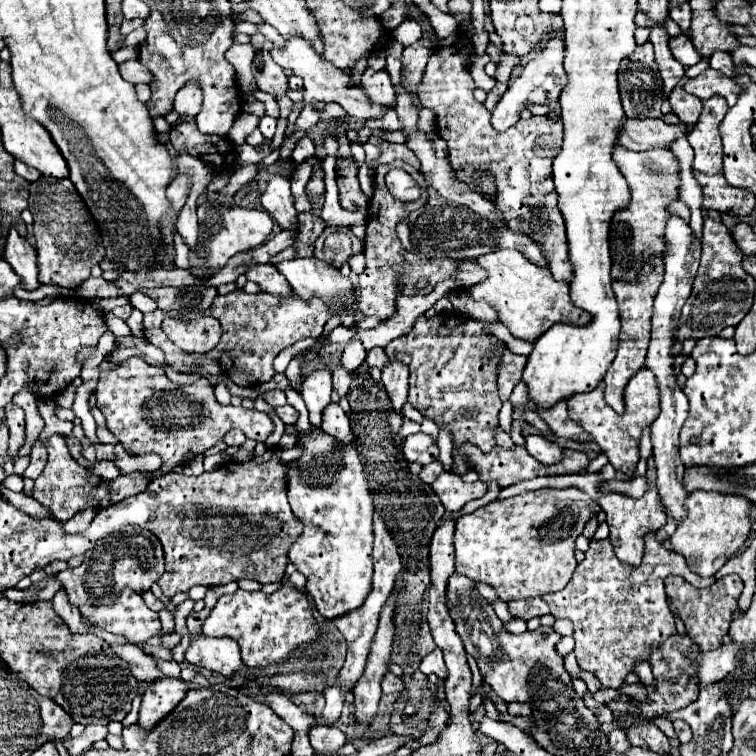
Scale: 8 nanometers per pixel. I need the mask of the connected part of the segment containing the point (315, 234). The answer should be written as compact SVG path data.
M315 210L299 214L299 234L297 234L297 256L313 256L313 244L323 232L325 222L321 216L315 216Z

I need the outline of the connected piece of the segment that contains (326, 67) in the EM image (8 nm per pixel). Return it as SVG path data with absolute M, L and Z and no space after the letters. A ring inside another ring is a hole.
M295 34L285 38L285 46L283 48L273 48L269 50L271 58L281 66L281 68L289 68L293 70L295 76L303 78L305 82L304 103L309 104L315 100L321 102L337 102L349 116L361 118L361 120L369 120L369 118L379 118L385 114L385 106L377 106L367 102L367 96L361 92L359 84L349 86L351 84L351 74L347 74L345 70L335 68L327 58L323 58L311 44L311 40Z

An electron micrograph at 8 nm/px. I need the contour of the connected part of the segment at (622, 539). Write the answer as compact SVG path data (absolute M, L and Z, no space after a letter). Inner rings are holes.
M653 456L647 458L647 492L645 496L641 498L631 498L627 494L619 494L619 492L603 492L601 486L603 486L603 476L601 472L593 472L593 474L583 474L583 476L553 476L553 478L533 478L529 480L523 480L517 484L511 485L506 488L502 488L499 492L499 498L510 498L523 493L523 490L538 490L541 488L567 488L567 486L573 486L573 488L579 488L583 490L587 496L591 496L601 508L603 512L607 514L607 524L611 528L611 540L615 544L615 554L619 556L619 560L623 562L631 562L631 566L637 566L641 562L641 556L643 556L643 536L651 530L659 530L663 524L665 524L665 512L663 512L663 506L659 502L659 492L657 492L657 486L655 486L655 462L653 462Z

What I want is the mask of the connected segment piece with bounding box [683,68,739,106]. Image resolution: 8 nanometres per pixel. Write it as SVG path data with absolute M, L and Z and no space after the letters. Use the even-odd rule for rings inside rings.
M713 68L703 70L695 78L689 78L685 82L683 90L687 94L693 94L693 96L701 98L701 100L711 98L713 94L721 94L721 96L727 98L729 106L733 106L735 100L737 100L737 96L739 96L739 86L731 78L725 78L721 72L717 72Z

